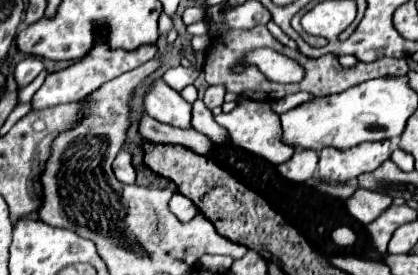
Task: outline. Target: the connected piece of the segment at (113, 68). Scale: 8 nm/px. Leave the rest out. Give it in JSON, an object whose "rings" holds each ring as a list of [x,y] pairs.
{"rings":[[[102,40],[96,42],[96,46],[92,48],[92,52],[88,56],[84,56],[80,62],[76,62],[74,66],[70,68],[64,68],[60,72],[52,72],[46,76],[44,84],[40,86],[40,90],[34,94],[32,98],[32,110],[44,110],[44,108],[50,108],[50,106],[56,106],[56,104],[66,104],[66,102],[76,102],[76,100],[82,100],[84,96],[88,96],[90,92],[94,92],[96,88],[100,88],[104,82],[132,70],[132,68],[138,68],[140,64],[152,60],[156,56],[158,48],[156,44],[148,44],[148,46],[142,46],[138,50],[112,50],[108,48]]]}

